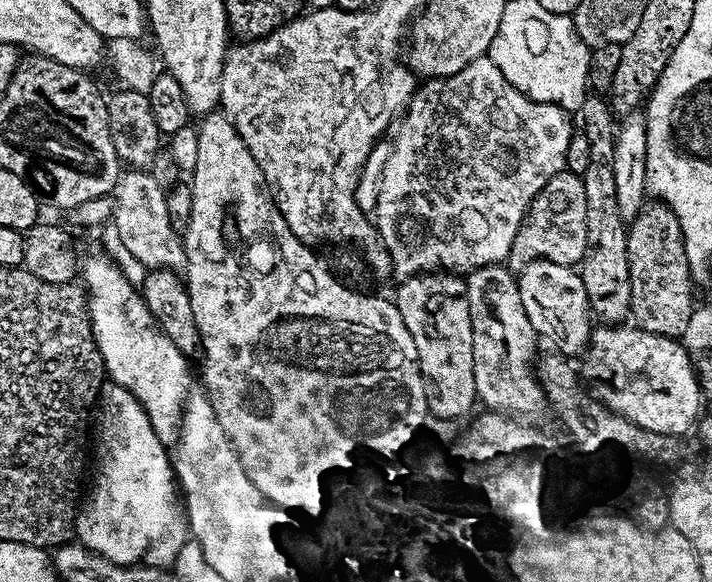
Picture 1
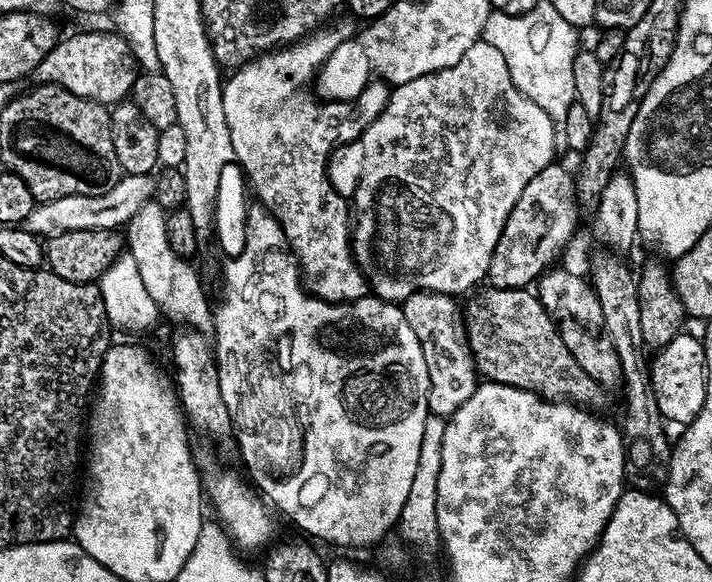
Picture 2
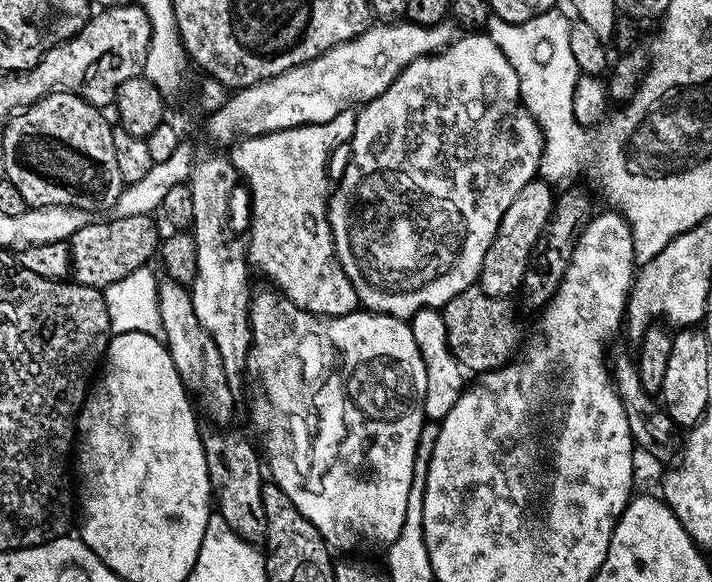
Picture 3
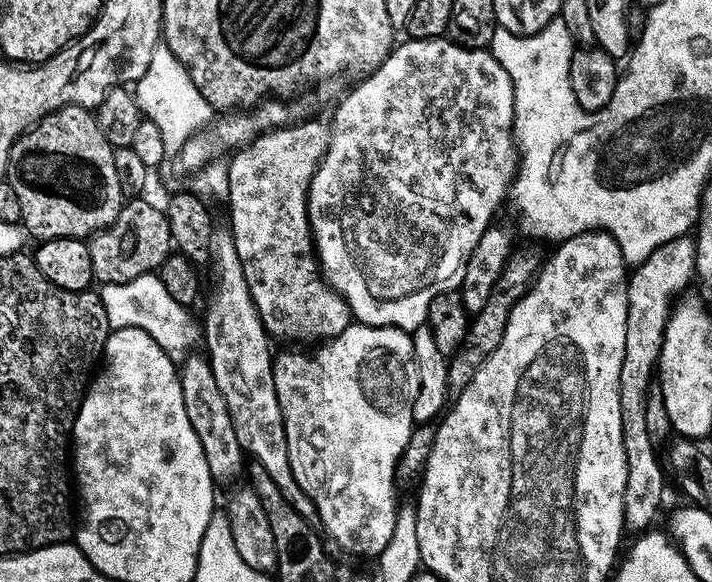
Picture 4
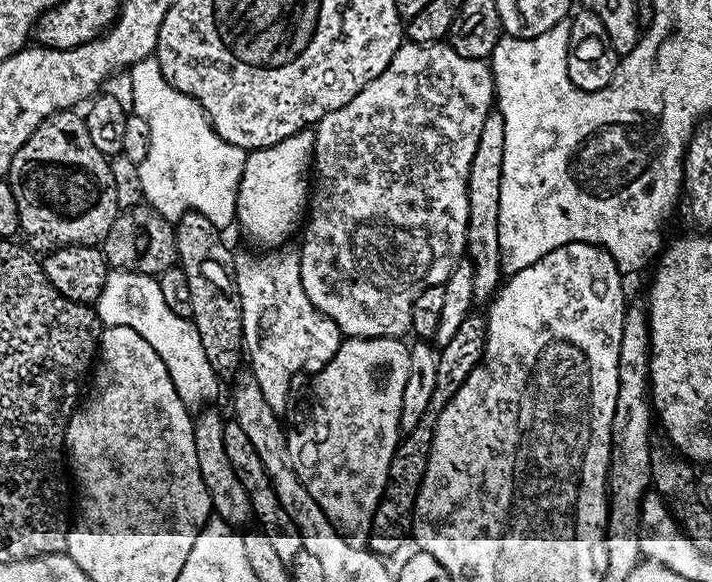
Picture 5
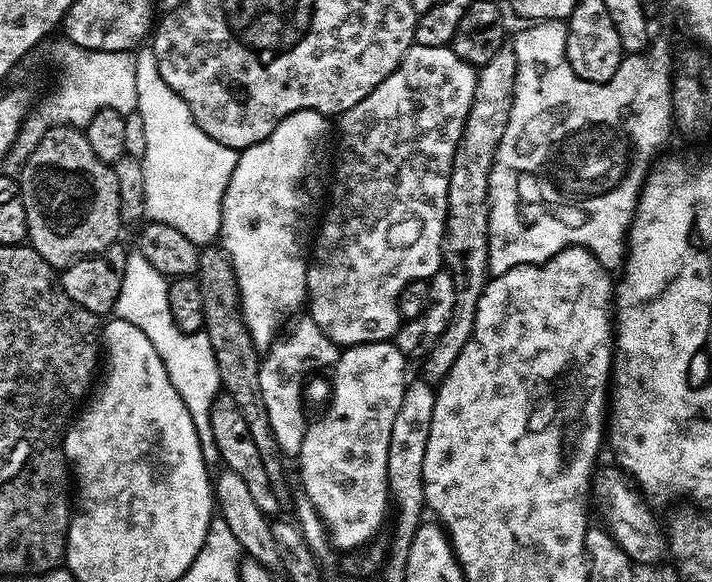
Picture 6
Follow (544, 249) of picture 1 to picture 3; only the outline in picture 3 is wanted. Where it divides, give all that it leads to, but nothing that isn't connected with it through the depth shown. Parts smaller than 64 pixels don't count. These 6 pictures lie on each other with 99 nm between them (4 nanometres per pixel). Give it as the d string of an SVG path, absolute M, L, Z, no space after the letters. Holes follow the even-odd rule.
M537 178L527 183L518 192L517 197L510 202L502 216L496 236L491 240L487 248L486 256L483 258L482 268L478 279L478 287L488 297L507 299L512 292L521 287L524 281L526 266L529 262L530 250L534 242L544 232L545 226L551 218L555 207L555 195L551 185Z

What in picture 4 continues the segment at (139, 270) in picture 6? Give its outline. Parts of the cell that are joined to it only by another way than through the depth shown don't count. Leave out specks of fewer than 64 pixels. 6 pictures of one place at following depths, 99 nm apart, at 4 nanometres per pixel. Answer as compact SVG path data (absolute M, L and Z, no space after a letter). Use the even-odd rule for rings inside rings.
M149 274L139 276L130 282L121 284L105 284L98 292L102 306L106 310L109 329L113 328L137 328L146 330L158 346L168 356L183 358L193 351L192 348L202 336L202 328L199 323L192 321L192 316L185 305L174 302L170 294L166 294L166 286L162 286L159 275Z

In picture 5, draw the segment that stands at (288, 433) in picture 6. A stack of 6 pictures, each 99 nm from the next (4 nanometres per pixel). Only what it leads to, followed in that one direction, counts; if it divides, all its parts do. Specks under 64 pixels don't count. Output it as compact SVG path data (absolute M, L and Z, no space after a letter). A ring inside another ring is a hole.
M281 246L275 250L265 251L265 256L255 260L252 256L237 255L234 260L234 279L237 293L241 298L242 326L244 327L243 347L246 356L252 359L250 374L255 377L266 402L277 414L284 414L288 408L288 395L292 392L292 379L299 368L308 368L311 364L323 366L338 354L342 343L340 327L331 320L322 310L310 302L306 290L302 286L300 277L300 254L291 247Z

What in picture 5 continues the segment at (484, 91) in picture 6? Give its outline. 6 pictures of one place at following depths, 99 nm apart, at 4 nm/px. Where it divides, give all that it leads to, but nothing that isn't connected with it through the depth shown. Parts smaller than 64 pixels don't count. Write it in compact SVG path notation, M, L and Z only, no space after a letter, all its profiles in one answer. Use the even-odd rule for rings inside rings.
M494 110L486 118L486 126L482 126L482 138L478 138L478 150L474 152L474 162L472 163L472 166L470 168L470 174L468 175L468 247L466 249L466 256L467 256L467 259L471 260L473 264L473 270L476 272L474 274L473 298L474 298L475 303L477 305L481 304L481 306L487 305L489 301L491 301L492 297L496 295L502 283L502 269L500 267L500 243L498 242L498 210L500 209L500 179L502 178L502 158L503 157L504 157L504 116L502 115L501 112L499 112L499 110Z

